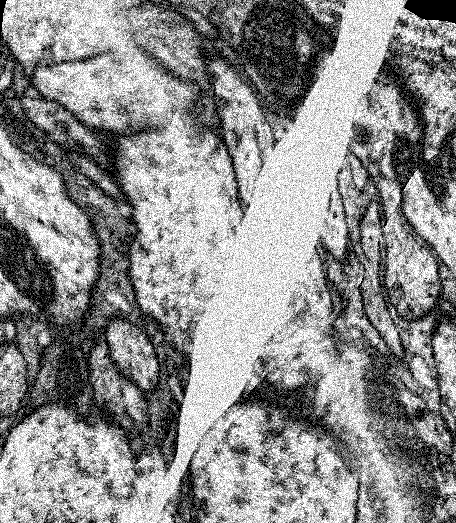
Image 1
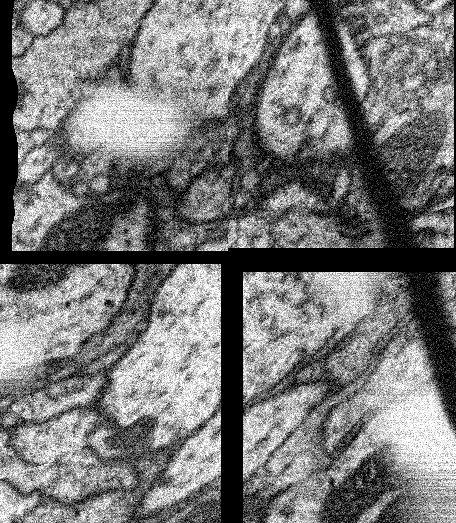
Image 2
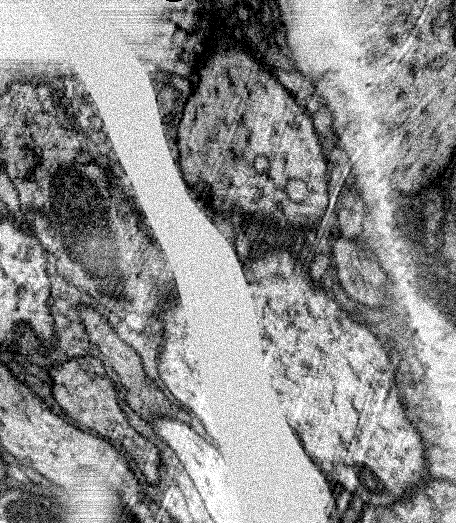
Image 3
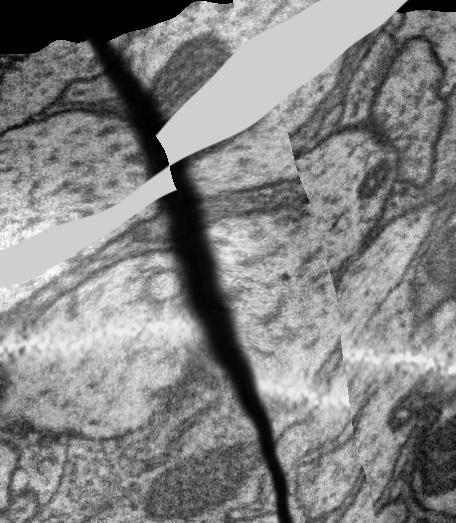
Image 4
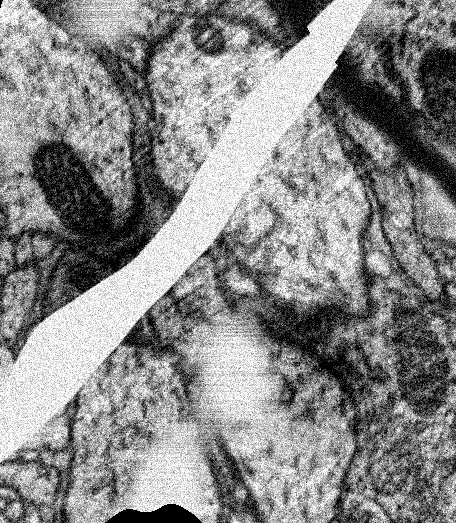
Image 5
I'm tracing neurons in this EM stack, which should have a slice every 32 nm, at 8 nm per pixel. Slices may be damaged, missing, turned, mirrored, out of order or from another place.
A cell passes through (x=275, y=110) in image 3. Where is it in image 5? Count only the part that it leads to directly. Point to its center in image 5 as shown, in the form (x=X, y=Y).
(x=296, y=437)

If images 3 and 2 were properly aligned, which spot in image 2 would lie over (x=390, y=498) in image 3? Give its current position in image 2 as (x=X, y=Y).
(x=108, y=447)

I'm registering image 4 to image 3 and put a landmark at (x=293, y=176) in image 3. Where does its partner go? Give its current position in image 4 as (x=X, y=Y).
(x=145, y=292)

